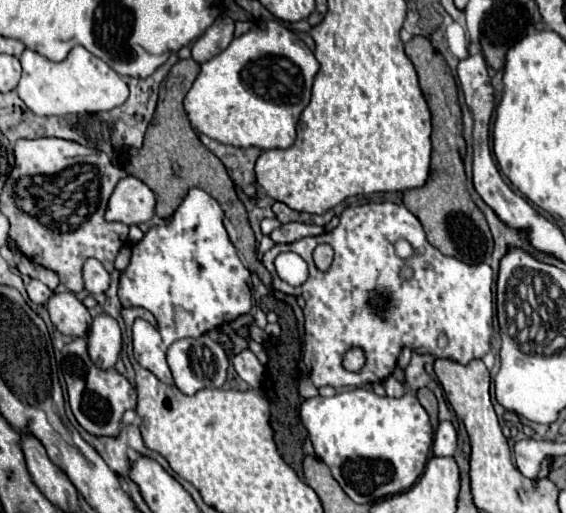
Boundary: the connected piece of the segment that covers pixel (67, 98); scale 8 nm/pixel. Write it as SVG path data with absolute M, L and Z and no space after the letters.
M76 45L68 57L54 63L36 51L26 49L20 55L22 77L16 87L20 99L36 115L74 115L74 113L100 113L122 105L128 99L128 87L120 75L102 59Z

